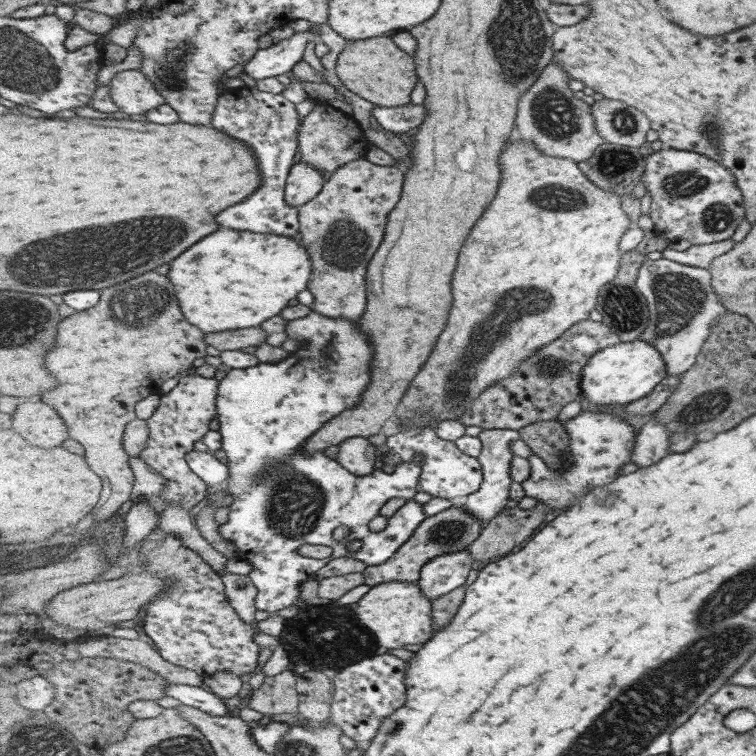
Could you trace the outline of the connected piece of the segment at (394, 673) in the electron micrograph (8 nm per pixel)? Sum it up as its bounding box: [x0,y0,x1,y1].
[331,653,408,744]

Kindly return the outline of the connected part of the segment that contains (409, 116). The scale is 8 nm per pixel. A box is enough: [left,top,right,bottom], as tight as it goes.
[370,103,427,133]

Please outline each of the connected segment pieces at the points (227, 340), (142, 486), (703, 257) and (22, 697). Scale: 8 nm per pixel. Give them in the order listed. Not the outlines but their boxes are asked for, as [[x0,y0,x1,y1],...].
[[205,327,267,351],[131,457,167,499],[661,239,733,269],[18,675,57,712]]

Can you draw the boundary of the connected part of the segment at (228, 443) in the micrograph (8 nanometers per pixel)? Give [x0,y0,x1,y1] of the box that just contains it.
[217,310,427,614]

